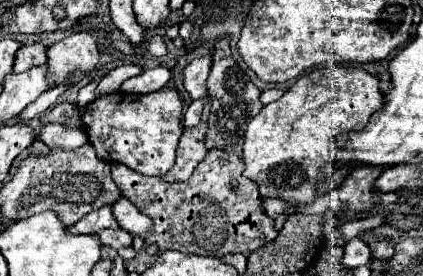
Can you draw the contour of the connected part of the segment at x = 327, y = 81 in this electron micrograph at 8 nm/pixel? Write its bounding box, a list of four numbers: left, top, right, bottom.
[242,65,384,207]

